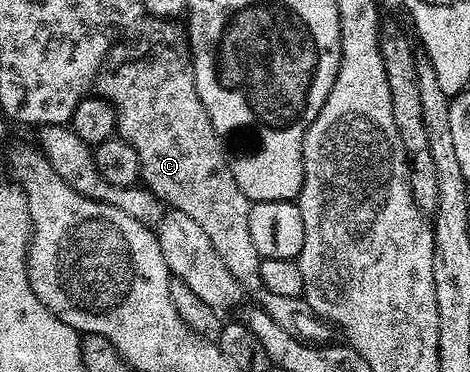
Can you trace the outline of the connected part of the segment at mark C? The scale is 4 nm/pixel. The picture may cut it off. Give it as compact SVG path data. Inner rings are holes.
M159 20L151 25L155 26L149 27L140 36L139 42L132 46L112 46L97 79L98 97L104 98L115 109L115 129L118 137L137 148L137 160L141 160L142 185L150 190L160 203L166 204L172 210L185 212L185 216L193 216L193 220L201 224L205 236L209 236L213 248L217 248L217 256L221 256L225 268L233 272L244 291L249 292L250 297L252 294L255 297L252 299L258 306L269 316L273 316L273 320L277 320L277 324L281 324L285 332L302 342L310 342L312 346L328 345L334 339L331 337L337 334L332 323L315 314L303 297L277 296L277 292L269 292L269 288L263 286L259 271L261 259L253 244L253 236L249 233L252 201L245 196L245 192L241 192L241 188L237 188L237 180L233 180L233 172L227 163L227 151L213 128L209 112L205 112L205 104L201 104L197 96L195 65L191 63L191 43L186 29L175 20Z

